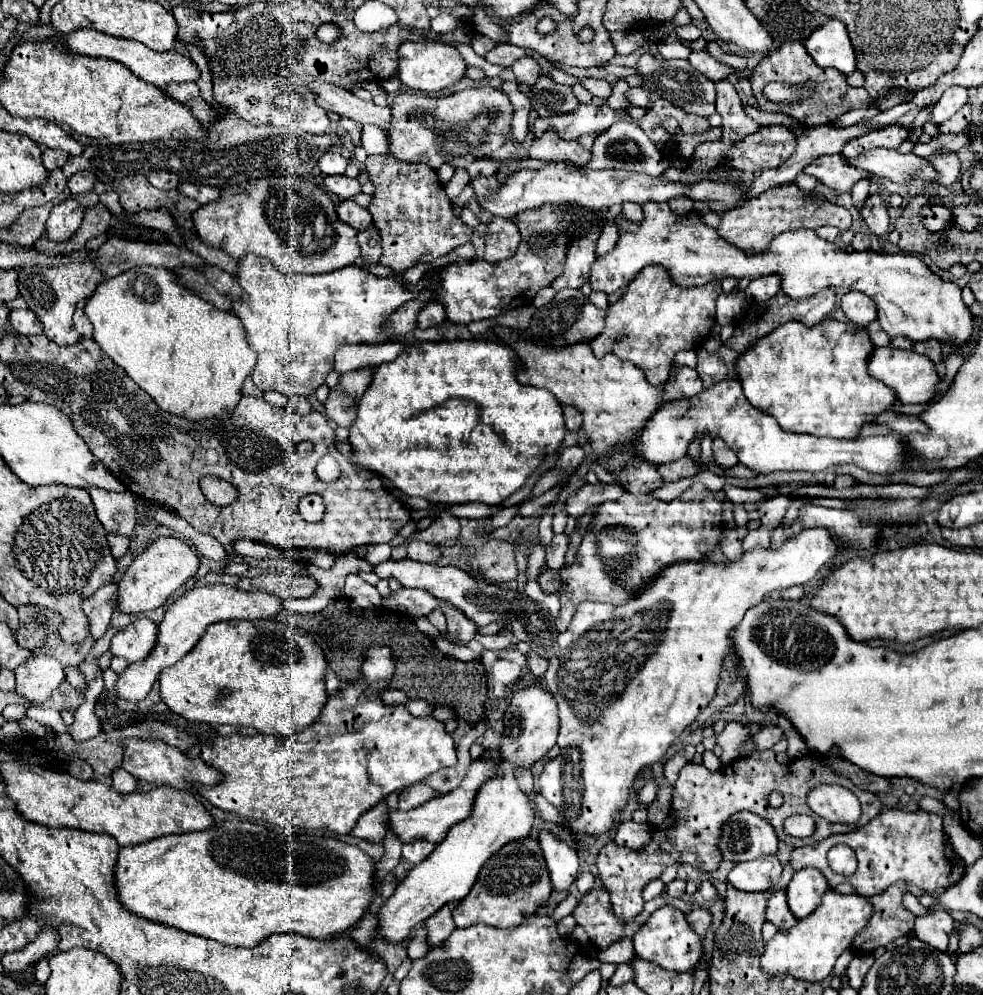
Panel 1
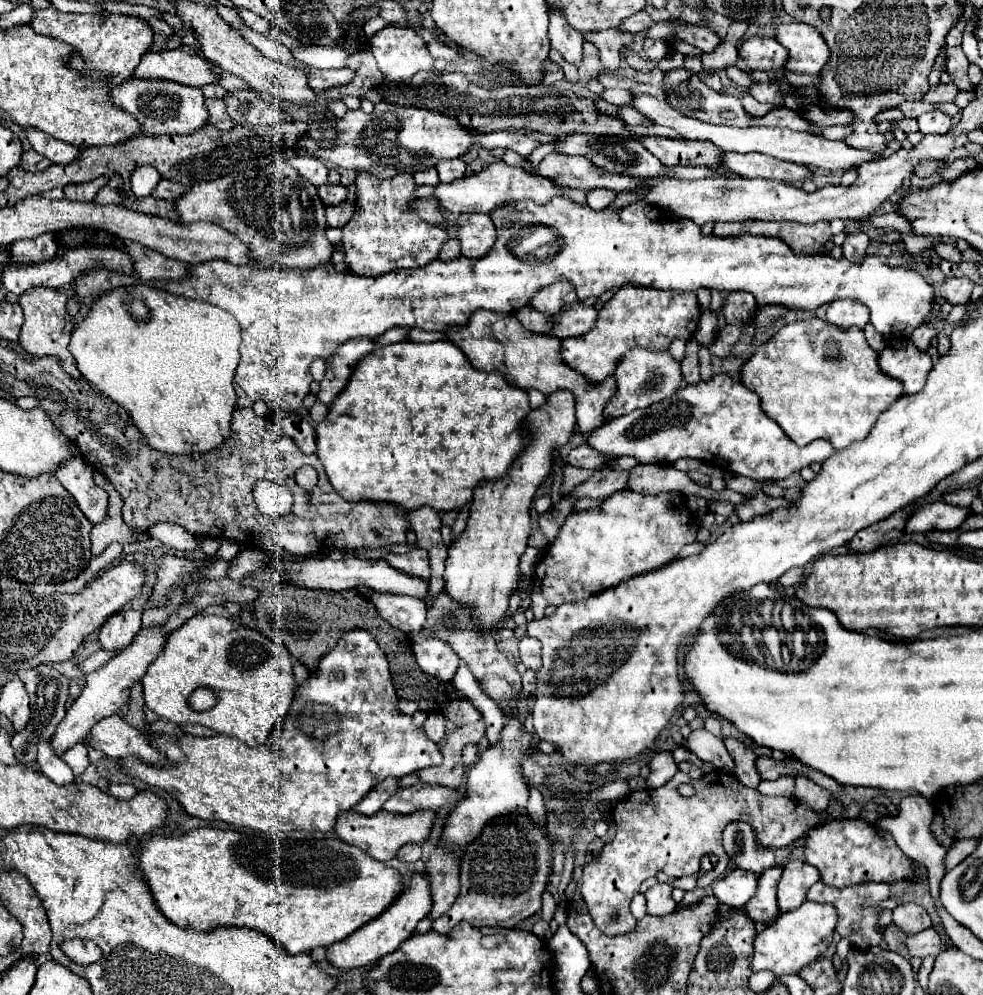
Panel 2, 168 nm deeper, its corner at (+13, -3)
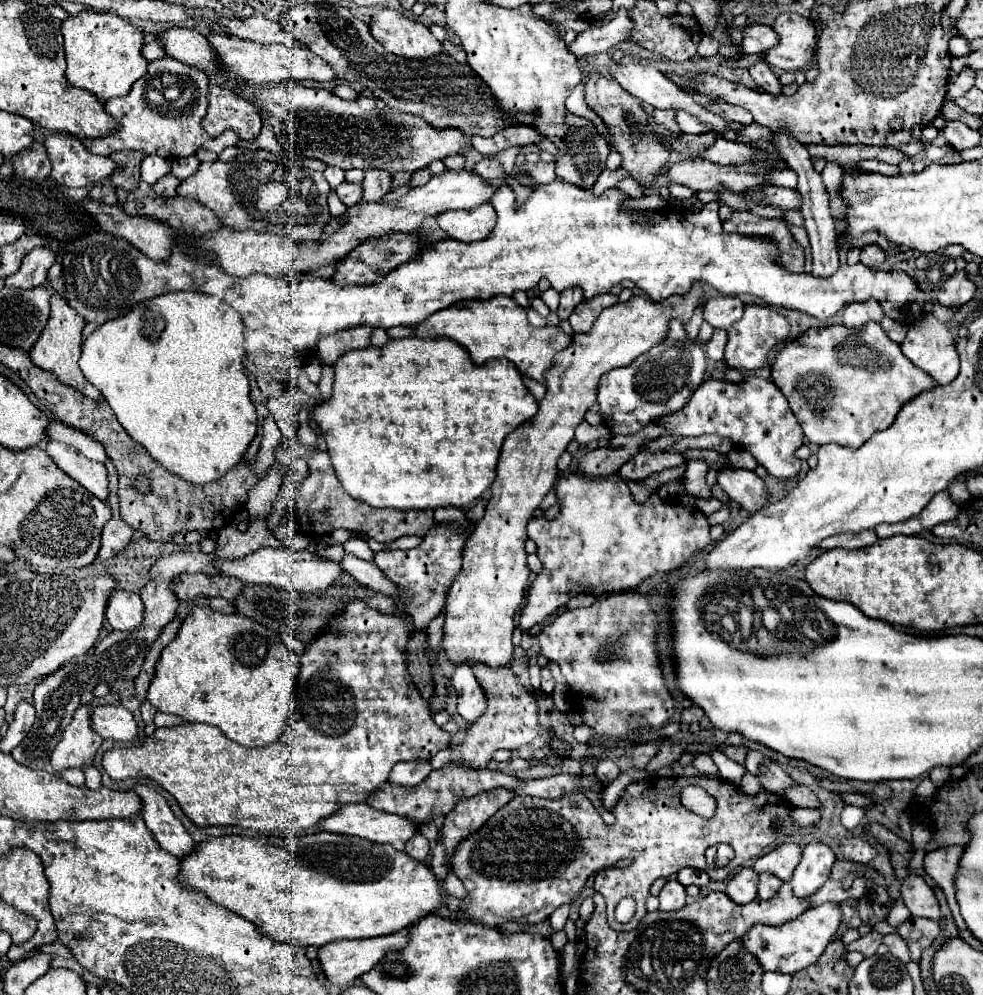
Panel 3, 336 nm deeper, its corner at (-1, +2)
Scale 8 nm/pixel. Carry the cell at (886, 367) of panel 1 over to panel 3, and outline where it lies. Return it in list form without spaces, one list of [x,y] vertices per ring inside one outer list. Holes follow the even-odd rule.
[[[931,312],[923,314],[915,324],[908,326],[905,340],[901,346],[902,353],[921,370],[925,370],[937,384],[949,384],[959,372],[959,356],[955,350],[955,334],[953,330],[939,322]]]

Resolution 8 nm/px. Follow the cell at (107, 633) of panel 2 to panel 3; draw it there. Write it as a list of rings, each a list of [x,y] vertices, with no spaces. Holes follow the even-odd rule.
[[[115,590],[107,604],[107,622],[113,630],[135,632],[143,622],[143,602],[139,594],[127,590]]]

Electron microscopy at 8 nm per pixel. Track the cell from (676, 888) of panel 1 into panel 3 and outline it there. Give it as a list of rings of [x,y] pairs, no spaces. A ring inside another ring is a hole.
[[[669,878],[667,884],[663,886],[661,894],[659,894],[659,902],[661,902],[659,910],[663,910],[663,912],[679,910],[679,908],[685,906],[685,898],[687,898],[687,894],[685,894],[685,886],[683,886],[679,880]]]

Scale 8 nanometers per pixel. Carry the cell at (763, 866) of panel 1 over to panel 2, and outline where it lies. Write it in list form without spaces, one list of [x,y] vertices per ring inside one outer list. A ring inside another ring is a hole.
[[[735,869],[731,871],[727,877],[719,879],[713,887],[713,895],[729,907],[743,907],[757,889],[757,877],[751,871],[743,871],[743,869]]]

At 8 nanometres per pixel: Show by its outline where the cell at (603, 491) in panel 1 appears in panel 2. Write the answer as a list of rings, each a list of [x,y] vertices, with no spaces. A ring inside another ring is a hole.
[[[619,469],[595,471],[587,483],[579,485],[573,491],[573,495],[577,495],[577,497],[587,495],[593,499],[605,499],[617,491],[627,489],[627,481],[629,481],[629,471],[619,471]]]

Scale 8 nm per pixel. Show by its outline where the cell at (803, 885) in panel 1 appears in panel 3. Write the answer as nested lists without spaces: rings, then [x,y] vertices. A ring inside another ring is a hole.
[[[811,842],[803,848],[803,858],[793,872],[791,886],[797,898],[809,898],[817,892],[831,874],[835,854],[823,842]]]

